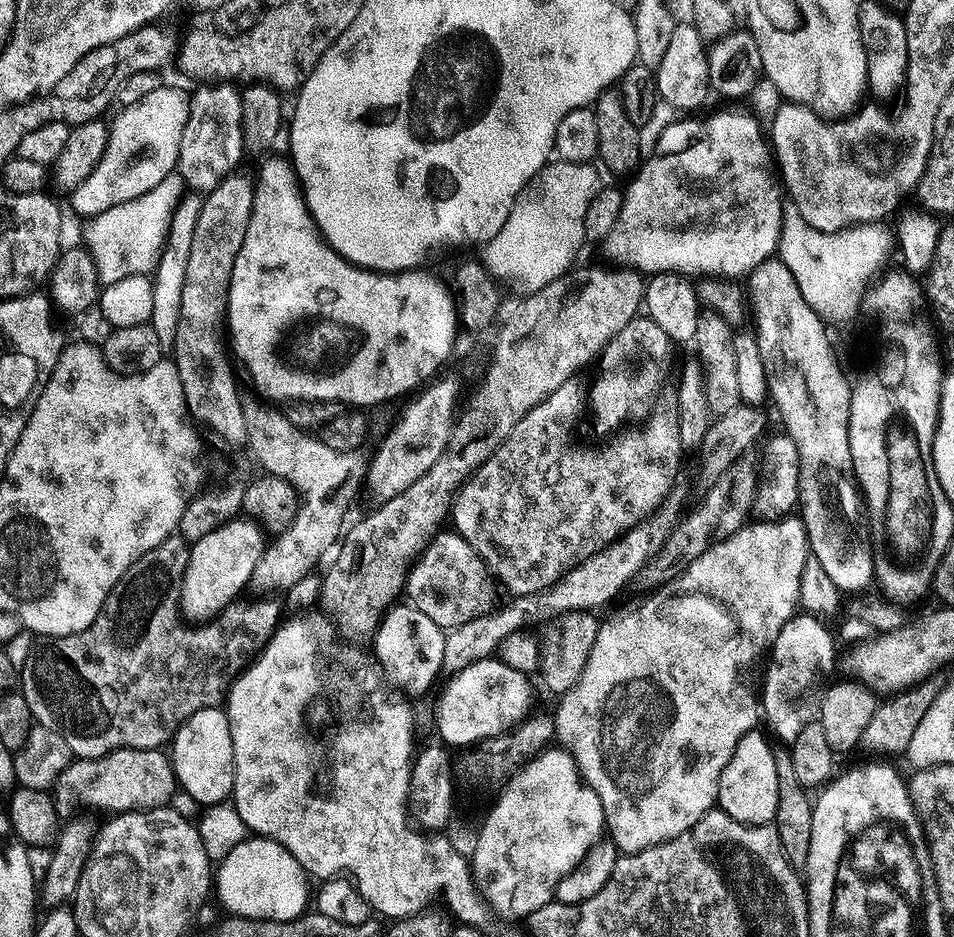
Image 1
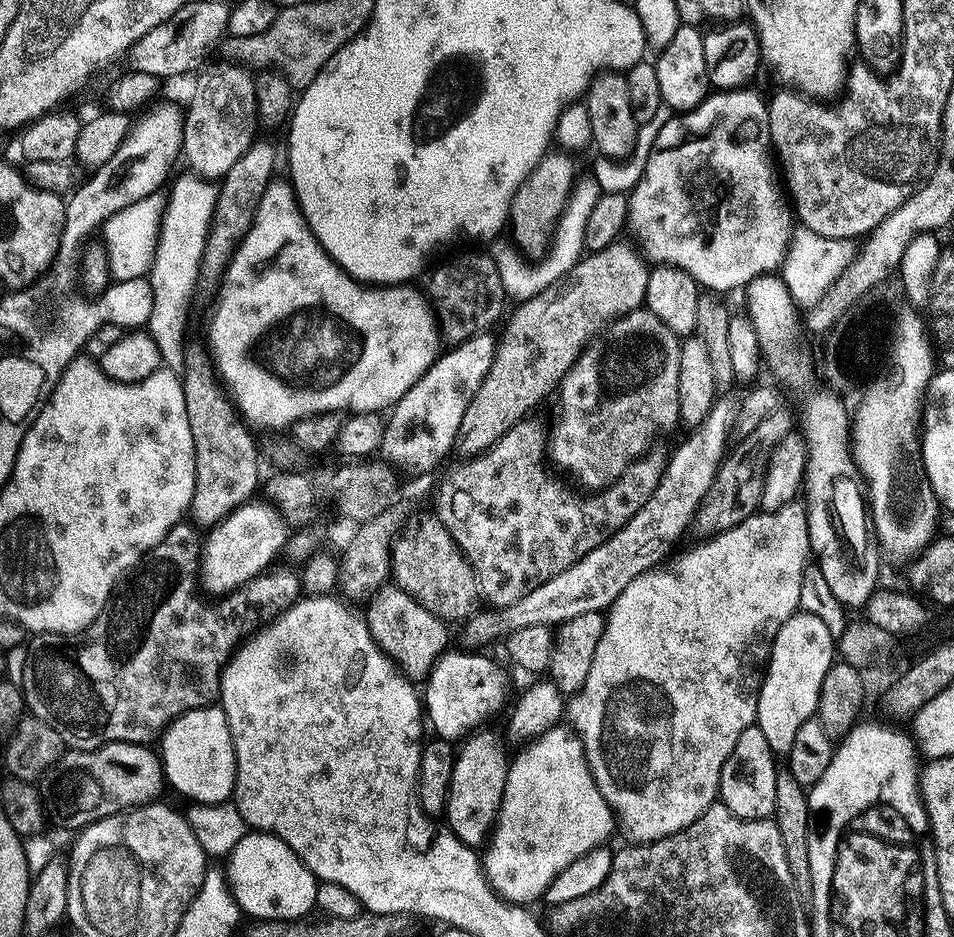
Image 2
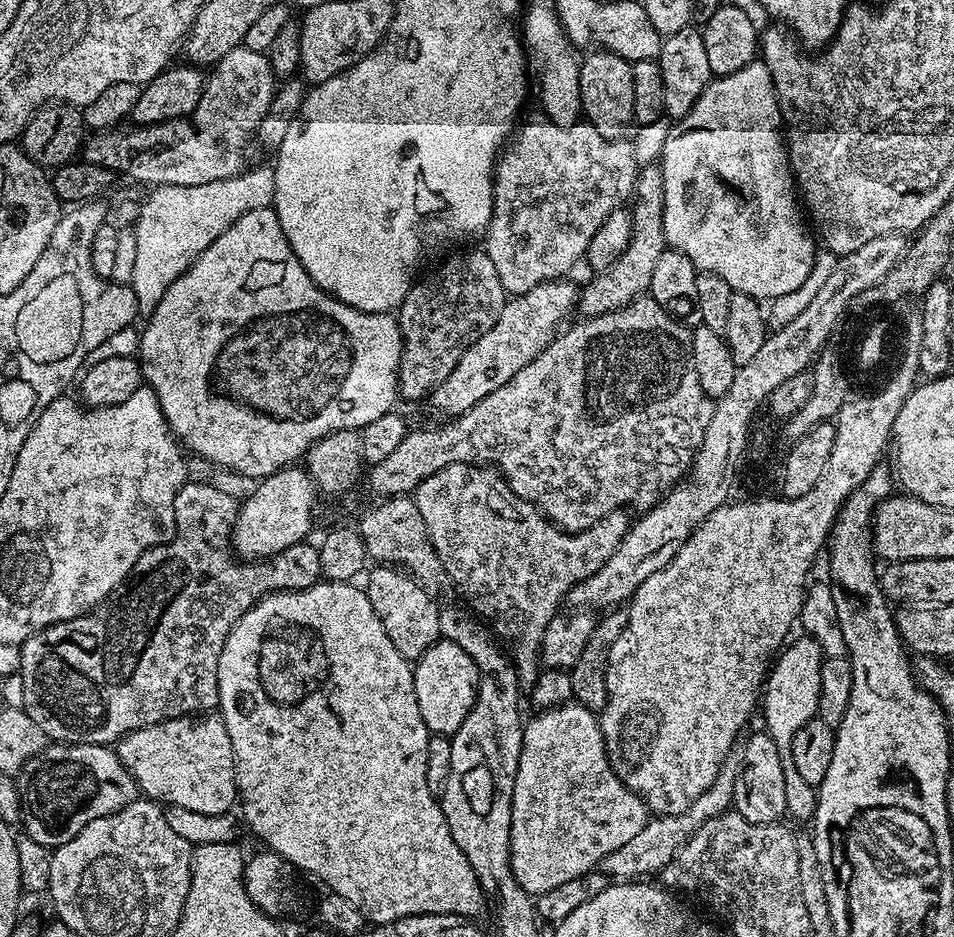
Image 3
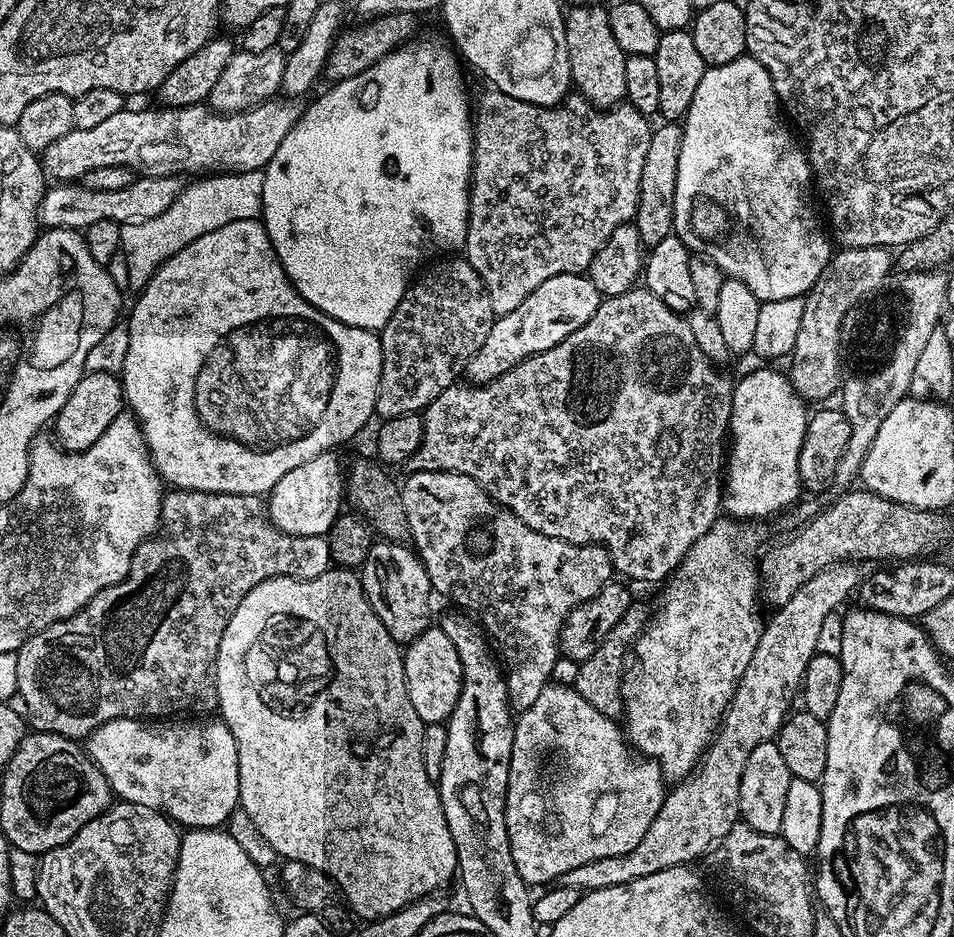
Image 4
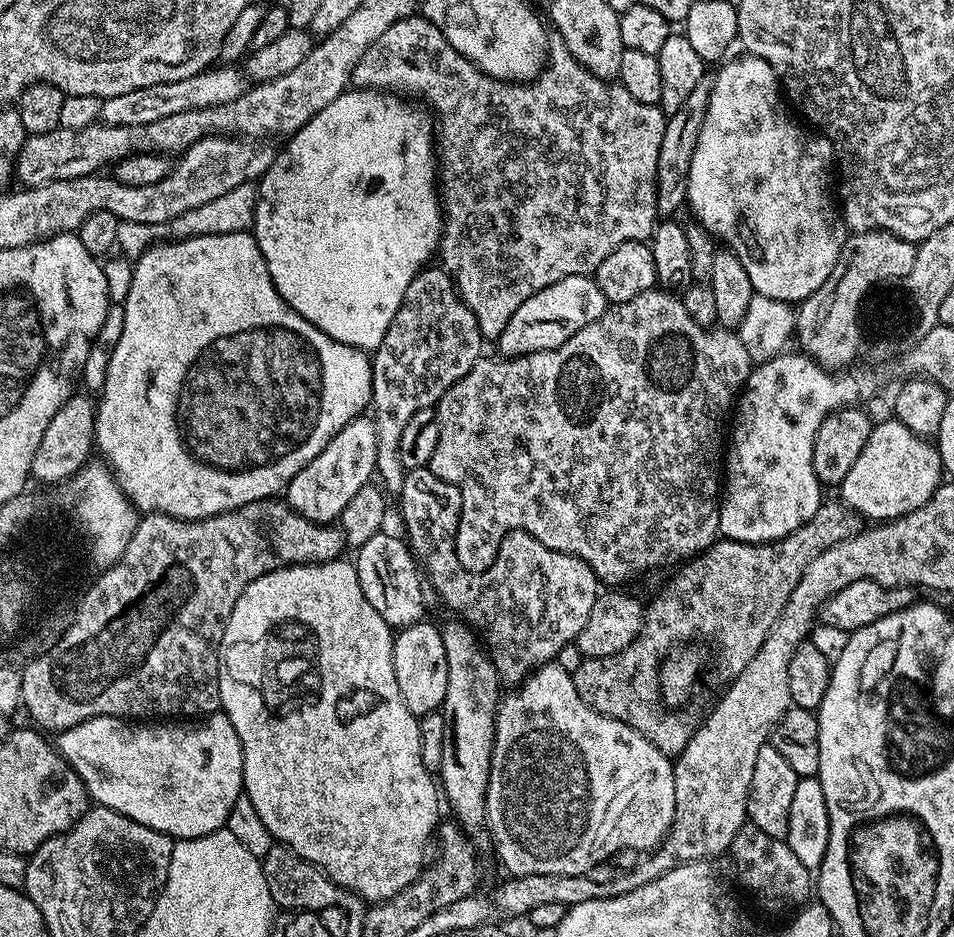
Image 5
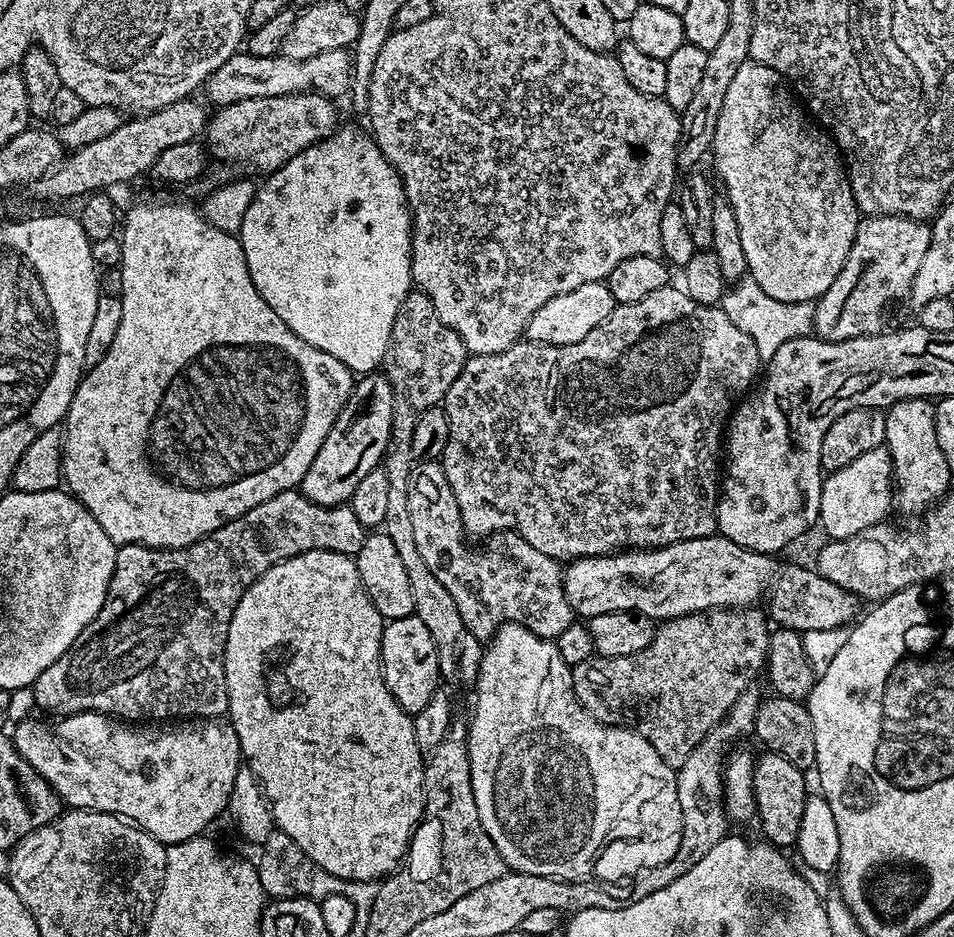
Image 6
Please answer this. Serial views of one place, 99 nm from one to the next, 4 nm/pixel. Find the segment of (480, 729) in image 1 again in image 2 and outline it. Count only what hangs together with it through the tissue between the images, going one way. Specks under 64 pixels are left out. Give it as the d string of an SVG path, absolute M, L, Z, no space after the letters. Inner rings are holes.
M445 650L433 663L423 685L425 688L422 688L422 708L427 723L429 720L436 731L435 735L439 739L456 742L479 729L484 718L499 706L504 680L488 657L475 656L472 652L452 651Z

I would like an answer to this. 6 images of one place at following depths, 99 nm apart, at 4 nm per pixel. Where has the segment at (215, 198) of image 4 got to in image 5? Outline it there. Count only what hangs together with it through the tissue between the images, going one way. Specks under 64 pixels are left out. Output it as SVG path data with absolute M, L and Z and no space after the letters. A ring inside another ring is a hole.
M255 183L236 186L234 190L219 195L212 202L203 203L195 210L186 210L186 214L178 214L178 218L174 218L169 224L119 221L115 247L118 249L119 255L126 256L134 262L161 238L172 237L178 240L187 240L190 236L217 236L218 234L249 231L252 220L256 216L256 189Z

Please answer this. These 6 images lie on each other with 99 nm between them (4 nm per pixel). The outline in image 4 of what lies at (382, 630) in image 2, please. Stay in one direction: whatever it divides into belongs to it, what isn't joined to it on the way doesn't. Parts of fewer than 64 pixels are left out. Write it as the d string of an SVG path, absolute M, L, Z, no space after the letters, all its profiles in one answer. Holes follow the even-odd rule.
M376 542L358 569L364 593L382 626L397 644L407 646L430 627L434 593L424 563L407 543Z

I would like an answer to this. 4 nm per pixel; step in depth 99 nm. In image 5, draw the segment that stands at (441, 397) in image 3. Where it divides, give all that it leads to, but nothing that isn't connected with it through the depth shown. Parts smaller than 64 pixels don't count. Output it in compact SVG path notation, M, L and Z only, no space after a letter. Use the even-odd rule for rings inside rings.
M567 276L542 290L538 290L518 310L514 310L514 318L506 322L506 330L498 337L499 355L525 356L531 352L549 352L560 348L562 342L569 340L578 330L590 326L608 309L607 298L598 290L592 276Z

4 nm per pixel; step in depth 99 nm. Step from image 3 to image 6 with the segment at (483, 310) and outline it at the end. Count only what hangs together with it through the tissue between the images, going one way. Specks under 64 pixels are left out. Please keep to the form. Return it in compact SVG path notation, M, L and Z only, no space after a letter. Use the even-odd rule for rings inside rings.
M419 290L409 292L407 298L402 302L398 314L394 318L394 326L390 330L390 342L386 346L382 374L390 382L392 391L392 401L394 402L394 414L392 415L392 425L390 426L390 438L384 451L382 467L386 470L386 479L390 481L390 491L388 505L386 506L386 518L382 525L382 531L388 535L390 542L394 542L394 547L398 550L402 567L406 570L406 578L410 578L410 590L414 594L415 615L422 618L422 622L430 629L430 638L434 638L434 646L438 650L438 662L440 663L440 675L445 681L457 679L456 663L458 662L458 649L460 639L465 636L462 614L458 614L458 606L454 606L454 598L450 598L450 593L434 574L430 574L430 566L426 566L422 554L418 551L418 546L414 542L414 530L410 519L410 482L416 455L412 446L414 444L414 426L418 423L418 418L422 418L422 410L430 410L437 407L443 401L445 394L450 390L454 378L464 369L464 363L468 361L470 353L468 347L458 338L450 326L442 322L442 318L436 316L434 306L430 298Z

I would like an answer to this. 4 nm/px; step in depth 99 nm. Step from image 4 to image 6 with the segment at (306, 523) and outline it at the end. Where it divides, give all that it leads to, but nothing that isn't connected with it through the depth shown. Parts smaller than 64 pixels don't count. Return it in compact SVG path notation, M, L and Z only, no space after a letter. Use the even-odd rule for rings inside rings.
M383 374L361 375L353 383L352 392L344 404L344 409L338 414L330 434L326 434L314 462L310 462L310 470L306 470L298 489L301 494L315 504L343 504L351 501L354 486L358 486L358 482L362 482L362 478L366 478L366 474L370 474L370 470L381 467L384 451L390 438L393 414L394 402L390 382Z

